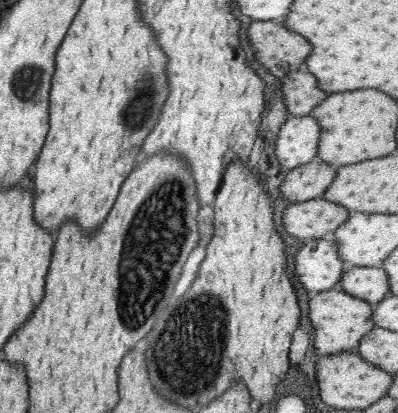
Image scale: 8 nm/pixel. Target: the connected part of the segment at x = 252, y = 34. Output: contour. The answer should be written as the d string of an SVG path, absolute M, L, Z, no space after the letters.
M282 19L255 21L247 28L247 39L253 51L252 61L267 68L273 77L282 78L299 69L311 53L311 45L297 33L284 27Z

